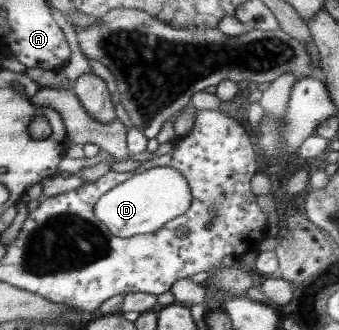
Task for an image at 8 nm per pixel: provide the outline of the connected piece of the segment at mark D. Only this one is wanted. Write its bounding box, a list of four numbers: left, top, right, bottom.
[93,166,191,238]

